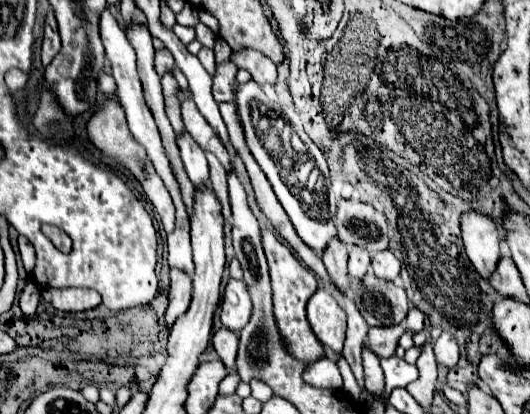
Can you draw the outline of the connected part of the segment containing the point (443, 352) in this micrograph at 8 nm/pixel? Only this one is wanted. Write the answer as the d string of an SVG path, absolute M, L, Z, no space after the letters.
M441 333L441 337L435 341L433 347L435 353L435 361L437 365L445 365L445 367L455 367L459 361L459 347L453 335L449 333Z

